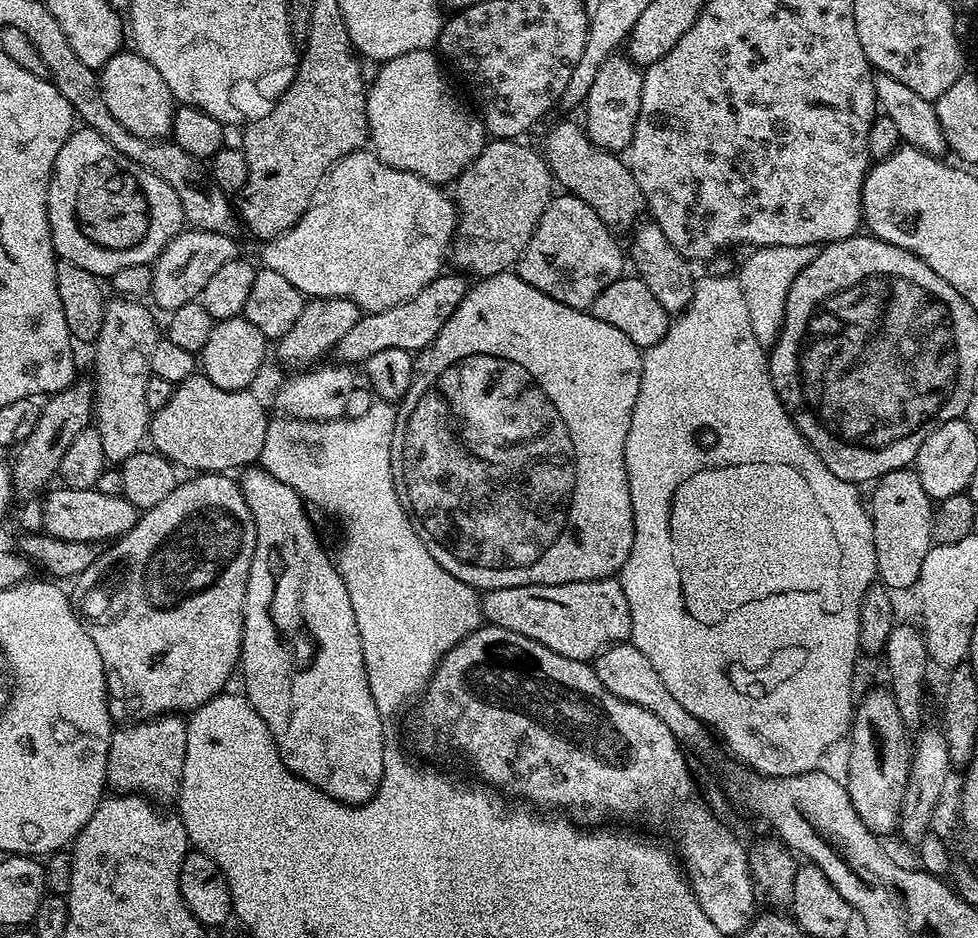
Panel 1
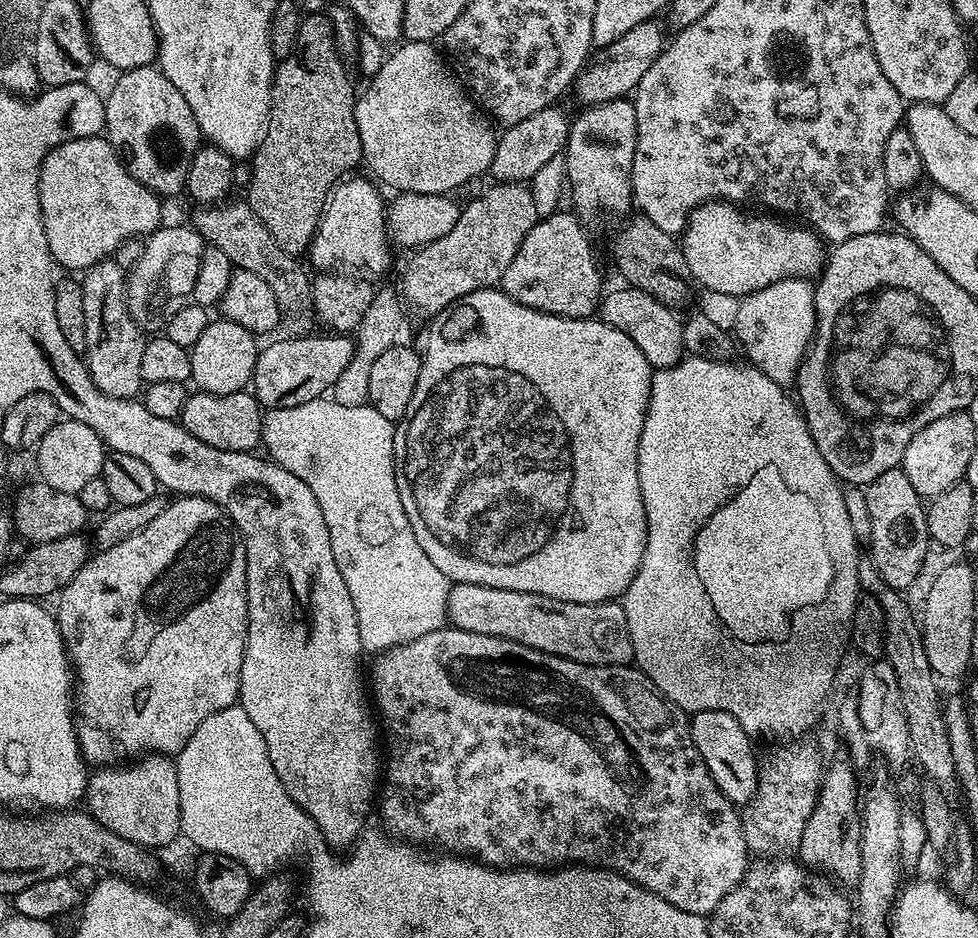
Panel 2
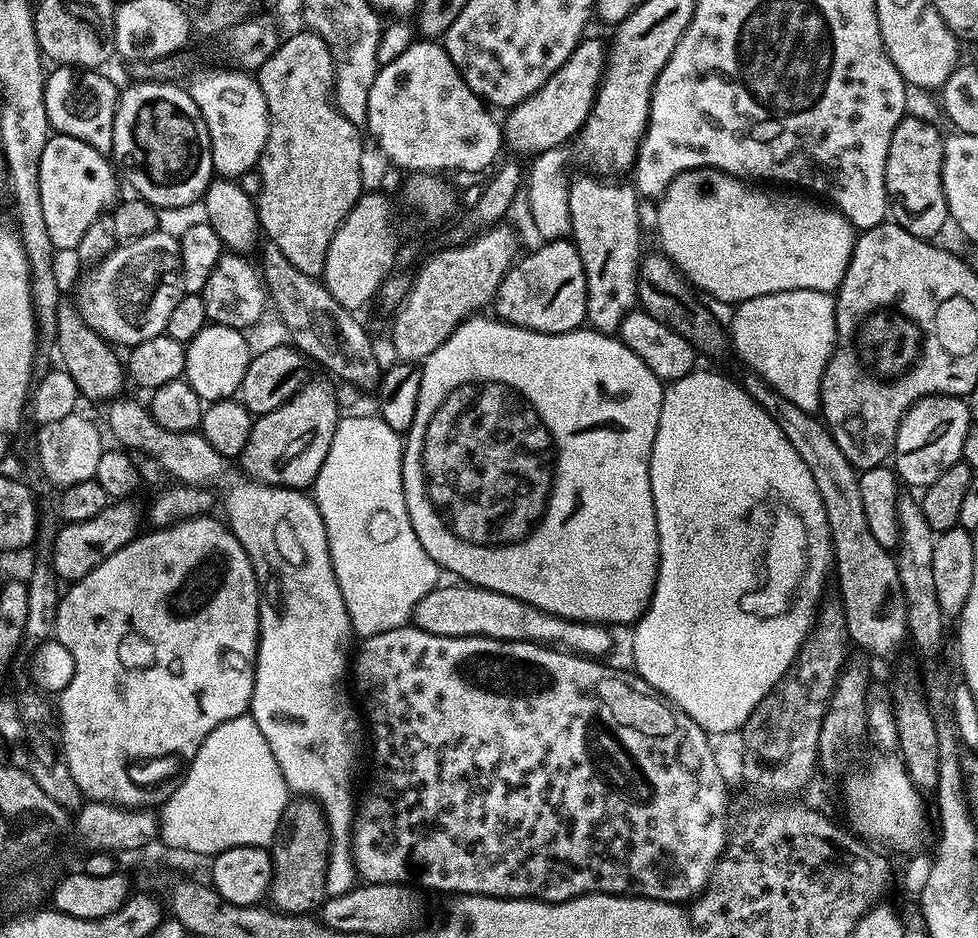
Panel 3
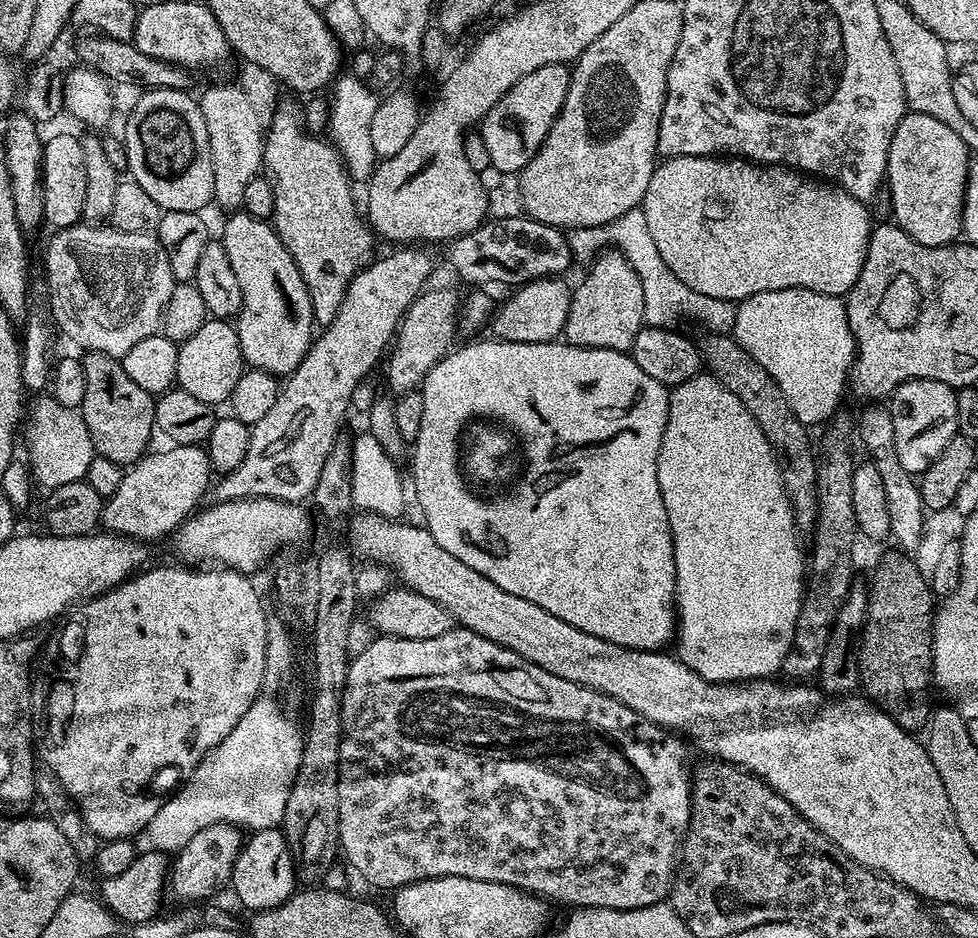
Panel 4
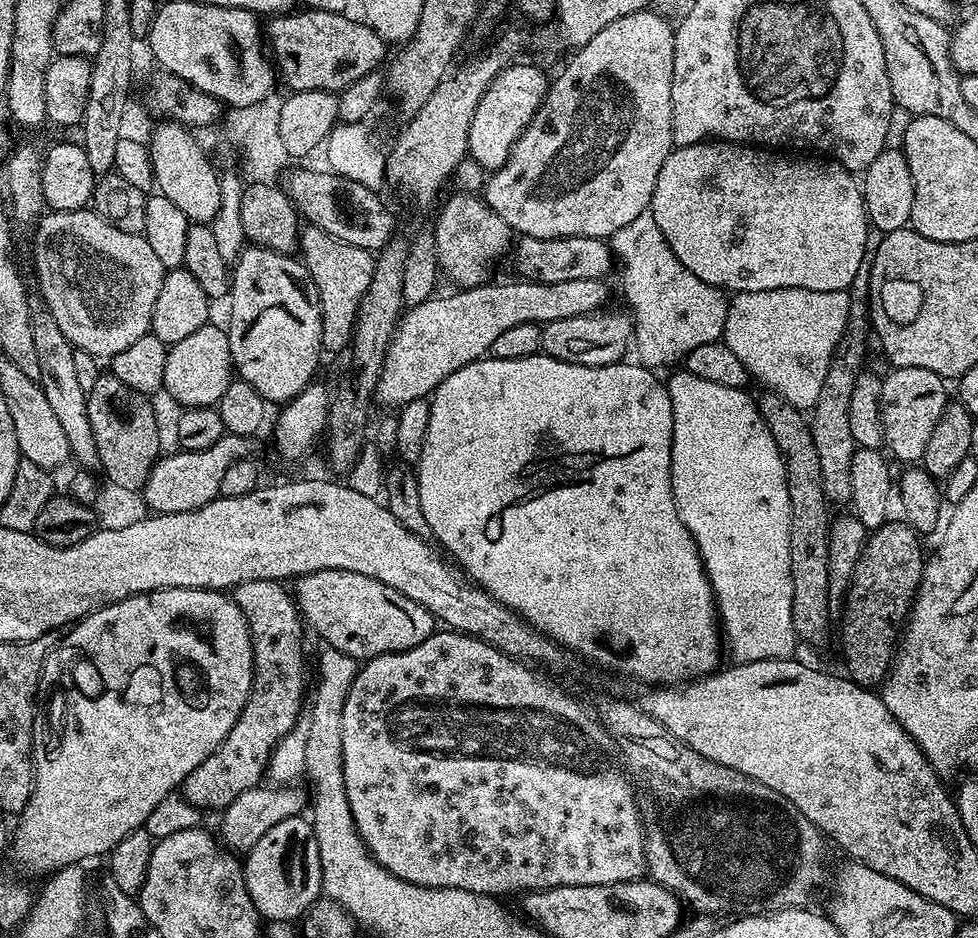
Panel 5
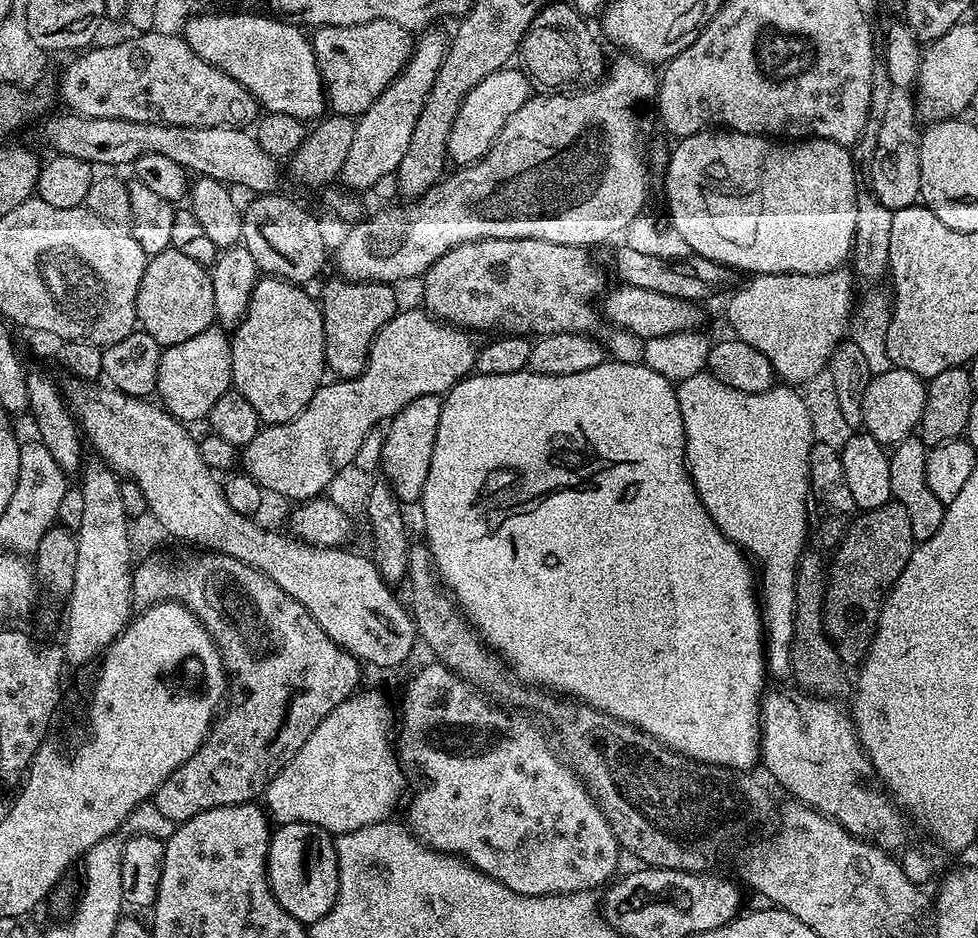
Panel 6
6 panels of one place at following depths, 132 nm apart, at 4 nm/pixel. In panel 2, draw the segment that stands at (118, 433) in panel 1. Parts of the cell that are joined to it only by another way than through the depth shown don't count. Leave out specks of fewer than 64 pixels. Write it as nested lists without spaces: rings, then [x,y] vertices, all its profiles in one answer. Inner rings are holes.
[[[114,258],[99,260],[83,273],[82,307],[86,314],[86,338],[82,359],[88,366],[88,373],[102,390],[102,394],[130,400],[142,392],[142,350],[146,339],[141,328],[128,309],[128,281],[125,269],[118,266]]]

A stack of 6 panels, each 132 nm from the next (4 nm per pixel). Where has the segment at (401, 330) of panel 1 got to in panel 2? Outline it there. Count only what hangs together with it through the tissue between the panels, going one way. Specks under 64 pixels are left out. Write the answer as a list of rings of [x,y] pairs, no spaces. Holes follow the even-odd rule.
[[[292,334],[289,340],[276,340],[259,349],[250,385],[261,409],[293,408],[302,402],[319,400],[337,382],[338,374],[350,366],[356,345],[348,334]]]

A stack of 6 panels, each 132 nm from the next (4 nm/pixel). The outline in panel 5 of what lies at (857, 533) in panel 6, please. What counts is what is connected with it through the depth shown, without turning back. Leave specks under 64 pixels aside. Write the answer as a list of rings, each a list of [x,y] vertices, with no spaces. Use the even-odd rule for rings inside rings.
[[[889,522],[869,535],[839,617],[846,675],[864,688],[883,685],[924,573],[926,552],[920,549],[921,537],[907,522],[899,523]]]

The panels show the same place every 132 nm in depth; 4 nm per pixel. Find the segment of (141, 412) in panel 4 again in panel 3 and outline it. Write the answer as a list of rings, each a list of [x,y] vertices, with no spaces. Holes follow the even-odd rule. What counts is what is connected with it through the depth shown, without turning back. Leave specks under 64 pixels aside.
[[[61,298],[58,302],[56,315],[56,352],[60,355],[59,363],[65,372],[74,378],[81,397],[87,400],[104,400],[111,402],[121,395],[120,392],[126,385],[126,368],[116,357],[117,349],[103,340],[97,332],[80,317],[80,311],[75,299]]]

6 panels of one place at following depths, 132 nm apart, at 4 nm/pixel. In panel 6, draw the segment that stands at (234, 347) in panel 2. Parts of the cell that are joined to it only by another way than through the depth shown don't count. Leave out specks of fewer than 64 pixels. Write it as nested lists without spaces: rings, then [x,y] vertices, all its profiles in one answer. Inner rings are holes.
[[[223,327],[207,328],[187,342],[163,349],[158,362],[155,395],[164,411],[181,422],[203,421],[214,410],[214,402],[232,388],[232,342]]]

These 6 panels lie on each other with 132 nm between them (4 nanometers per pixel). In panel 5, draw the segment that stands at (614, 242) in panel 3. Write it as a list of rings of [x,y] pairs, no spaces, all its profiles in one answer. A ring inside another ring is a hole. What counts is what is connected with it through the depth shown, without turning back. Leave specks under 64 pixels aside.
[[[601,310],[599,312],[591,312],[590,314],[582,314],[574,318],[558,318],[558,322],[550,322],[543,325],[540,330],[540,352],[550,358],[558,358],[562,362],[574,362],[578,366],[610,366],[611,364],[621,363],[625,359],[624,356],[630,345],[633,343],[633,317],[627,311],[624,312],[608,312],[609,310]]]

